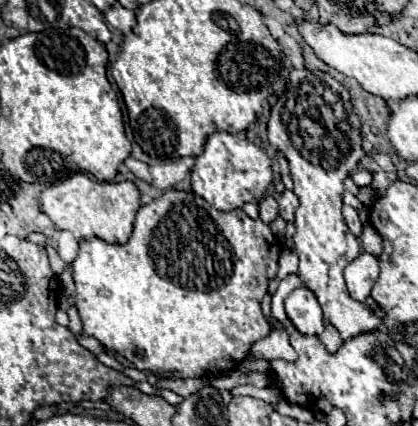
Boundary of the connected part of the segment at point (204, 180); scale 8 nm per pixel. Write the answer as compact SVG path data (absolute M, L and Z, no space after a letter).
M214 132L192 168L192 190L218 210L242 208L246 202L262 200L272 184L272 160L264 150L248 140L240 140L228 132Z

